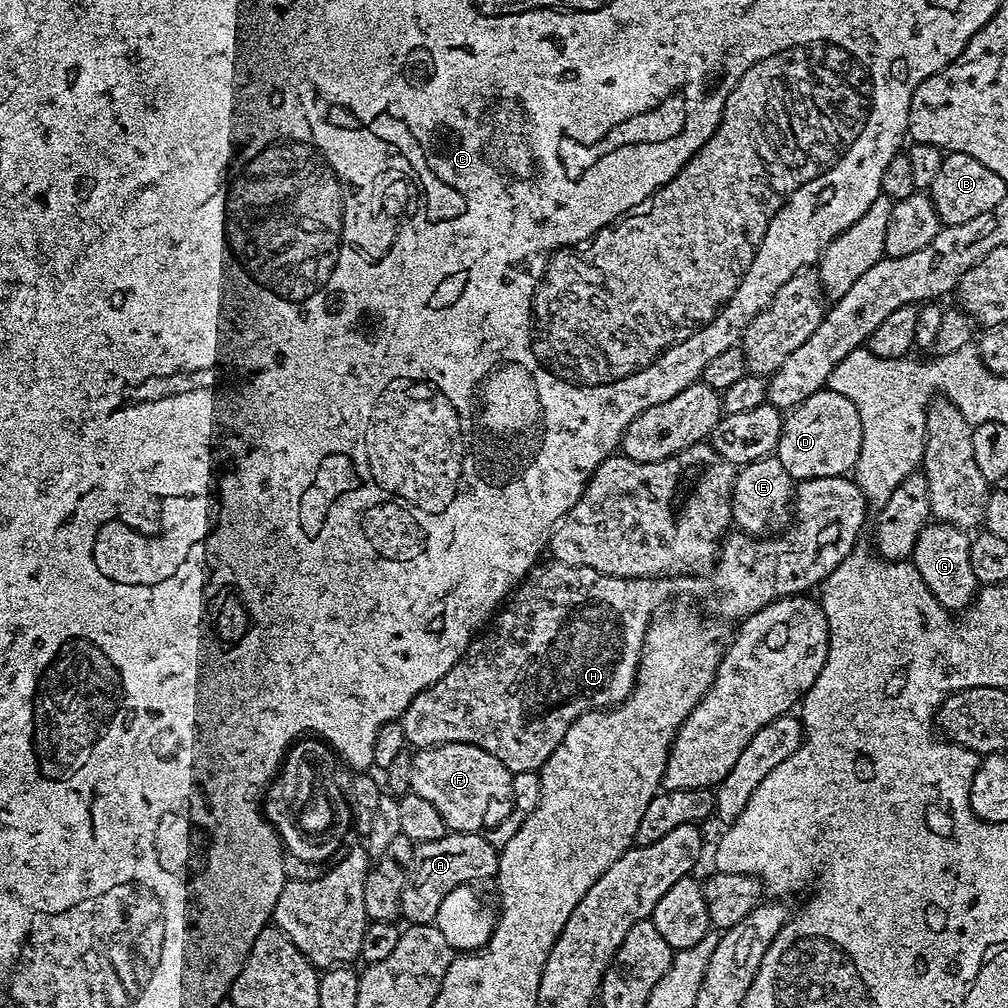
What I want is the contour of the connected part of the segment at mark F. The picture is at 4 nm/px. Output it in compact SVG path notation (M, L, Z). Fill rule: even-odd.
M450 742L422 748L413 751L412 764L411 792L418 794L418 798L426 798L442 814L449 832L480 832L485 827L488 807L503 796L505 799L512 790L512 771L502 766L494 754L486 754L482 746Z

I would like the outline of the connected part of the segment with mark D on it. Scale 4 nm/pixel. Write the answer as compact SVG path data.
M821 390L810 394L810 398L803 400L801 404L796 405L784 416L784 425L782 426L782 434L778 438L778 446L774 453L782 462L782 466L786 466L786 474L792 476L793 481L809 480L810 478L826 478L827 476L843 476L851 473L858 462L858 454L862 450L862 418L858 418L858 410L854 406L854 402L850 402L850 398L842 398L842 394L831 390Z

